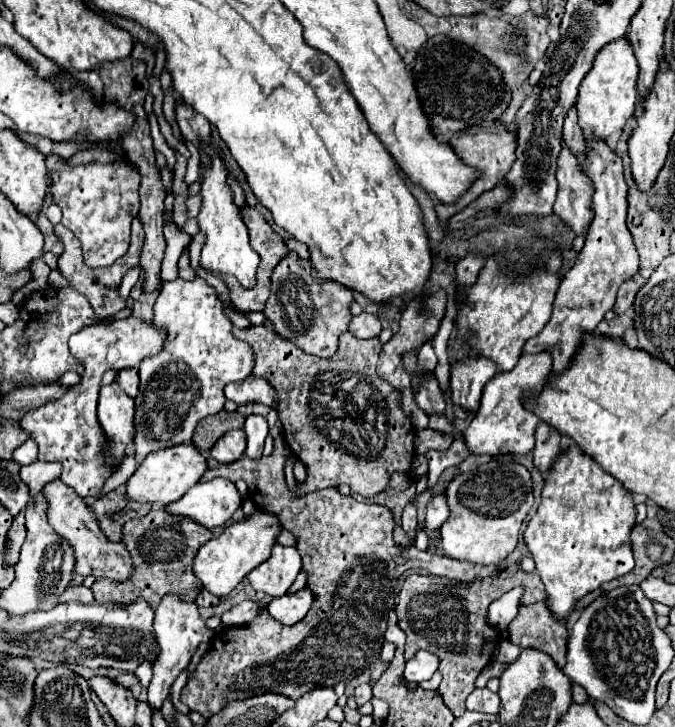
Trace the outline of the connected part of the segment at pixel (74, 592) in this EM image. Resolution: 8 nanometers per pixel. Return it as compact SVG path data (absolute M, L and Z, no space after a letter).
M76 585L76 587L68 587L66 593L60 597L60 603L62 601L82 601L82 603L92 603L94 601L94 595L88 587L84 585Z

